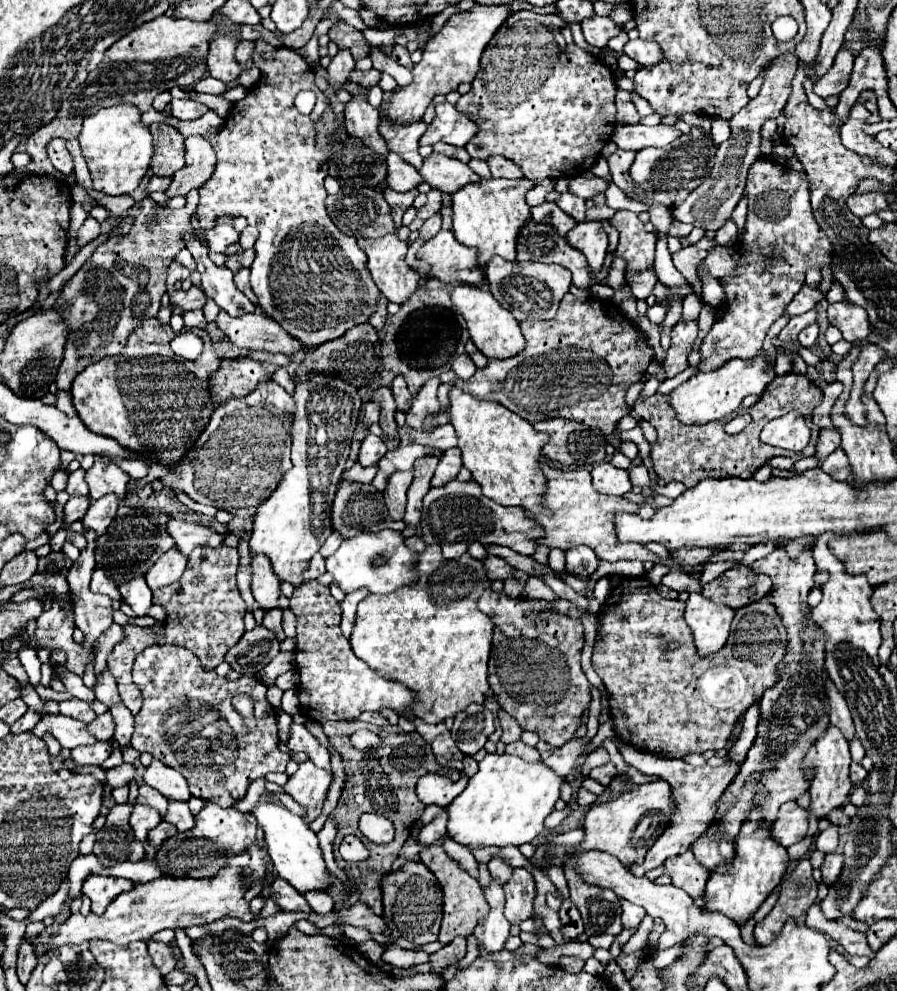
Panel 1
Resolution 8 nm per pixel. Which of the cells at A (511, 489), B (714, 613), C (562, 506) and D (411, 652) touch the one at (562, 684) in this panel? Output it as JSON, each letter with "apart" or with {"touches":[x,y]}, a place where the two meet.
{"A":"apart","B":"apart","C":"apart","D":{"touches":[491,640]}}

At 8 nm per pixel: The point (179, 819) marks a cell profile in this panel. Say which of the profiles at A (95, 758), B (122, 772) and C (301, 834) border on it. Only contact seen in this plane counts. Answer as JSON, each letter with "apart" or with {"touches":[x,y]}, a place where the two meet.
{"A":"apart","B":"apart","C":"apart"}

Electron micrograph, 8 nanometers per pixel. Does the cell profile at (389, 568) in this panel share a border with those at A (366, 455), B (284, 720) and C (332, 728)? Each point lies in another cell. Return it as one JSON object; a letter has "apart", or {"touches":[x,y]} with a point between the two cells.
{"A":"apart","B":"apart","C":"apart"}

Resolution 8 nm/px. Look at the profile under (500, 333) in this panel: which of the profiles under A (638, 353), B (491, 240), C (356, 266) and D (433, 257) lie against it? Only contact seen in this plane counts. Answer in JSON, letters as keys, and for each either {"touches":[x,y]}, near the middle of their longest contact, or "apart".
{"A":{"touches":[518,351]},"B":"apart","C":"apart","D":{"touches":[469,283]}}

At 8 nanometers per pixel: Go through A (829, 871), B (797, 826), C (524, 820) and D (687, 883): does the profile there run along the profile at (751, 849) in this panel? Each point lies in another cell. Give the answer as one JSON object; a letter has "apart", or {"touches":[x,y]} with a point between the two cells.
{"A":"apart","B":{"touches":[776,841]},"C":"apart","D":{"touches":[705,884]}}

